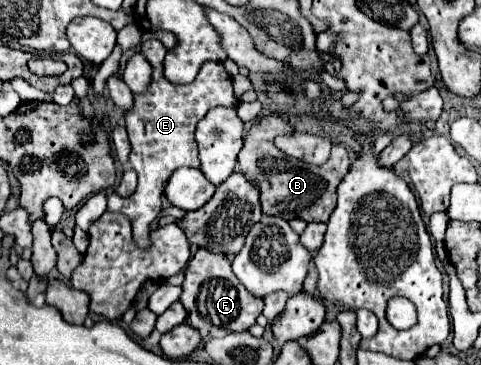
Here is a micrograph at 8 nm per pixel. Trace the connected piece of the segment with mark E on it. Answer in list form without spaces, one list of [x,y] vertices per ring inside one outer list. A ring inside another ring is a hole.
[[[149,39],[143,41],[141,53],[147,63],[153,67],[153,81],[145,95],[135,97],[135,107],[125,115],[125,127],[131,141],[131,155],[129,165],[139,175],[139,185],[131,197],[122,198],[116,193],[107,196],[109,207],[107,211],[123,213],[135,233],[137,247],[151,245],[151,223],[161,213],[161,195],[171,177],[171,173],[179,167],[199,167],[197,147],[195,147],[195,125],[207,115],[213,107],[237,107],[237,97],[233,93],[231,77],[227,75],[225,67],[217,61],[205,61],[197,73],[197,77],[189,85],[175,85],[165,79],[163,62],[167,48],[157,41]]]

